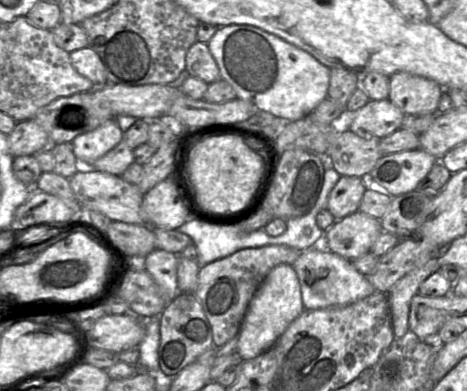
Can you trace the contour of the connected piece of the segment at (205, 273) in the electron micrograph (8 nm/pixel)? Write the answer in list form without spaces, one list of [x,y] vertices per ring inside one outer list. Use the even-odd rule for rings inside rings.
[[[284,245],[246,248],[200,267],[195,295],[213,332],[214,349],[238,335],[248,305],[268,273],[280,264],[293,265],[301,252]]]

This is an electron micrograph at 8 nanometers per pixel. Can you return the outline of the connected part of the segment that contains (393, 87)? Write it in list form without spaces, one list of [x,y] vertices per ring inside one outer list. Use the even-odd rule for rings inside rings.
[[[395,72],[388,77],[388,80],[388,99],[405,115],[437,114],[443,89],[440,84],[408,72]]]

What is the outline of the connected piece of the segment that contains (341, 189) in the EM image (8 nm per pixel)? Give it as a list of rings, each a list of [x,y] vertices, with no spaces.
[[[342,176],[331,190],[326,209],[336,220],[359,209],[365,191],[371,186],[365,178]]]

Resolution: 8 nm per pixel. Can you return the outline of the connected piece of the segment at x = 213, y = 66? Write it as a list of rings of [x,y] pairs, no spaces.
[[[196,41],[186,54],[186,71],[208,84],[219,79],[220,71],[206,43]]]

